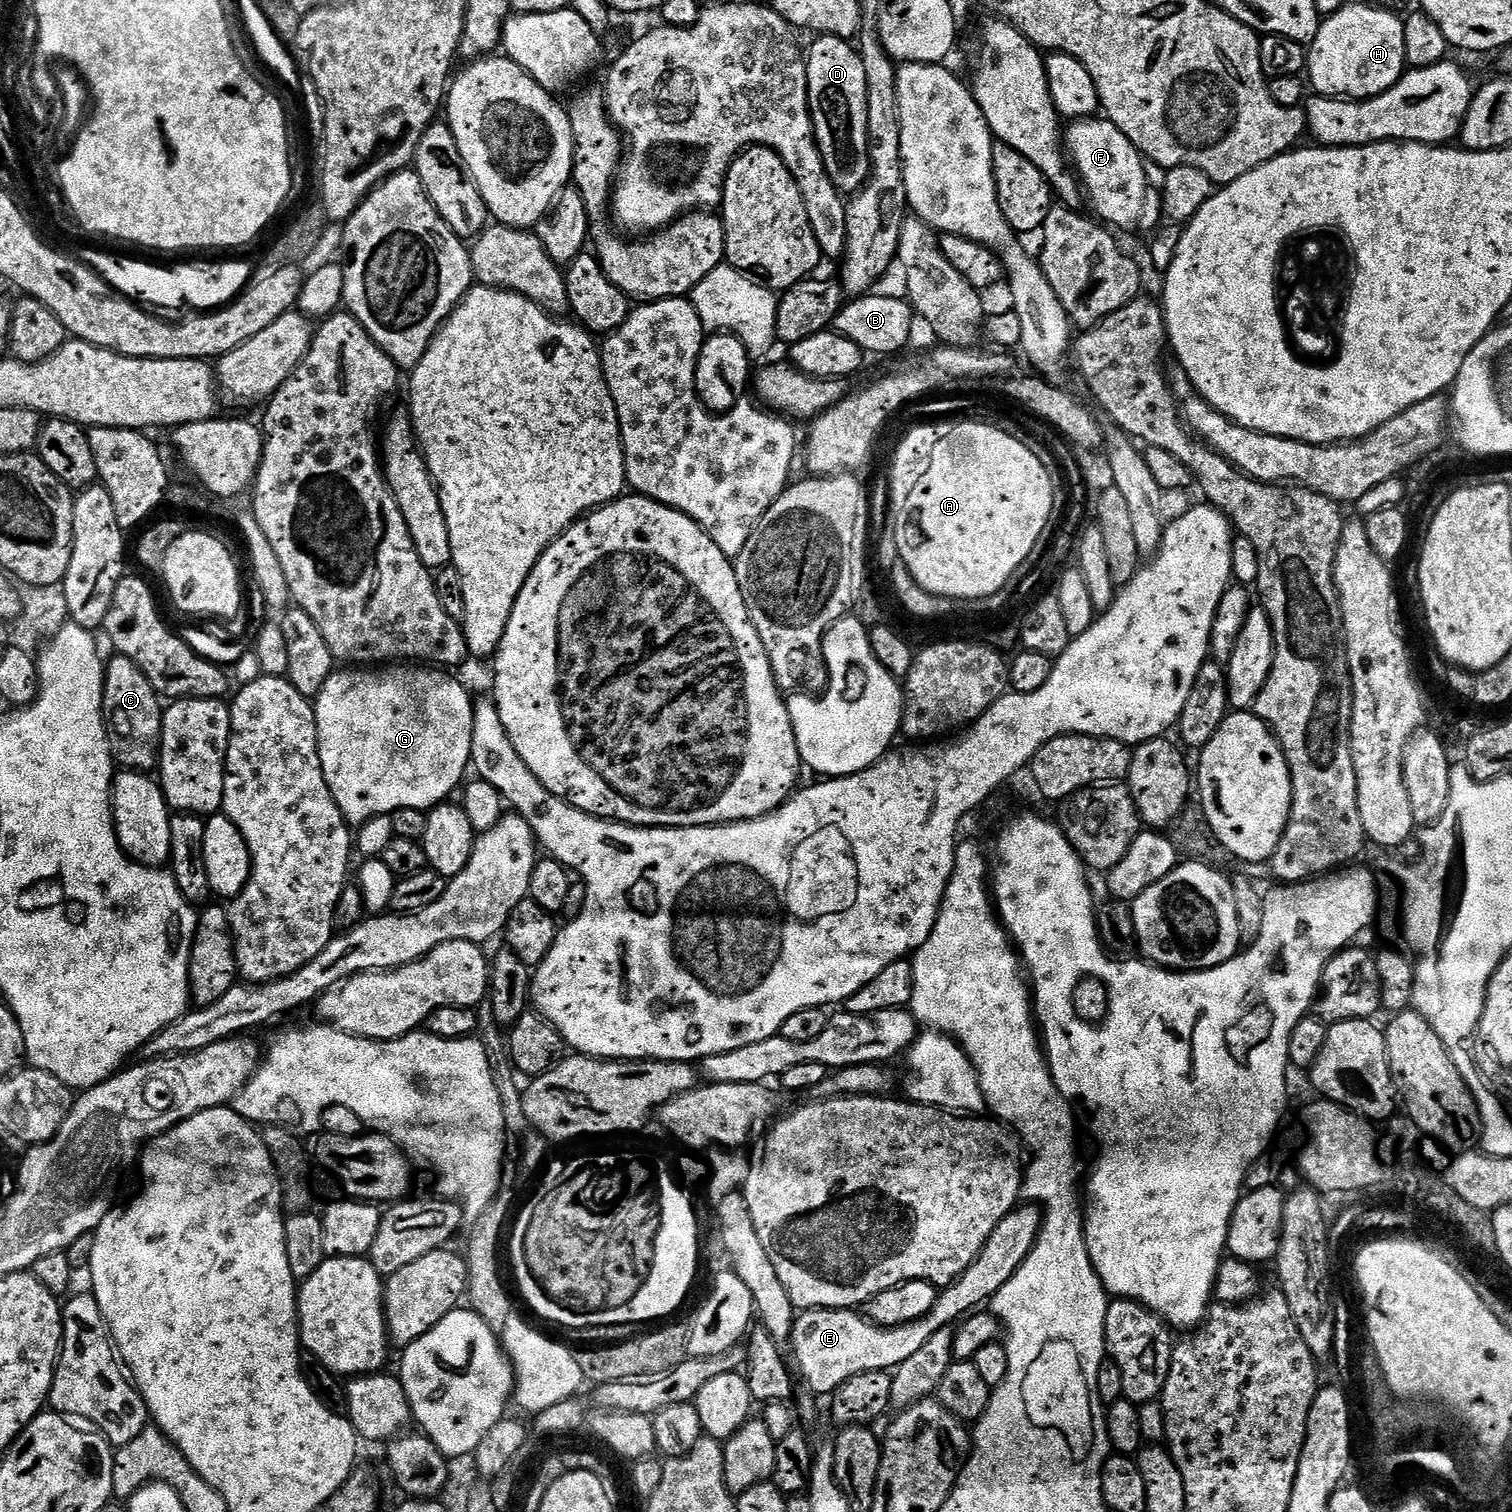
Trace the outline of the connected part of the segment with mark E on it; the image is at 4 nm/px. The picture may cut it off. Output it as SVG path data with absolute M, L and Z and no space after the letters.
M1024 1202L1013 1208L1010 1214L1006 1214L1006 1218L1002 1218L1002 1222L998 1222L998 1226L994 1226L994 1234L986 1238L986 1246L982 1246L978 1258L970 1262L968 1269L955 1282L939 1289L934 1306L925 1316L909 1324L885 1328L883 1324L876 1324L869 1320L867 1315L850 1308L809 1308L801 1311L797 1315L796 1325L792 1328L790 1337L792 1352L796 1355L797 1365L795 1364L795 1367L798 1372L798 1367L800 1367L805 1382L810 1384L814 1391L825 1392L825 1394L835 1392L838 1386L842 1386L842 1382L846 1382L846 1378L854 1378L854 1374L866 1374L866 1370L887 1372L896 1369L906 1358L917 1353L938 1330L951 1327L955 1322L977 1311L981 1306L987 1305L992 1297L998 1294L998 1290L1002 1290L1002 1286L1006 1286L1006 1282L1014 1278L1018 1266L1026 1262L1030 1250L1034 1250L1040 1227L1043 1225L1043 1211L1035 1203Z

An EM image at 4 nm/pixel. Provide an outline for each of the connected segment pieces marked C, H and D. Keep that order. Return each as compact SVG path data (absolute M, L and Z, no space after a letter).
M119 654L113 657L104 666L104 723L112 739L112 754L121 769L148 774L160 762L160 735L164 725L162 697L133 660Z
M1348 2L1332 16L1323 17L1319 21L1307 49L1306 80L1315 95L1328 96L1332 100L1369 100L1390 90L1403 78L1408 62L1404 20L1396 17L1399 15L1395 11L1372 4Z
M817 35L806 52L808 62L808 101L812 111L812 125L816 131L816 144L824 158L830 178L841 194L855 194L868 183L872 174L872 158L868 149L868 118L866 92L866 66L862 66L859 51L842 37Z

